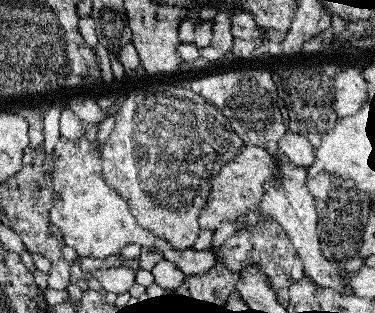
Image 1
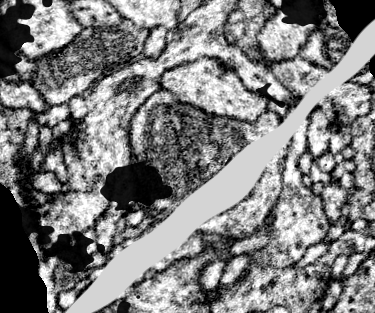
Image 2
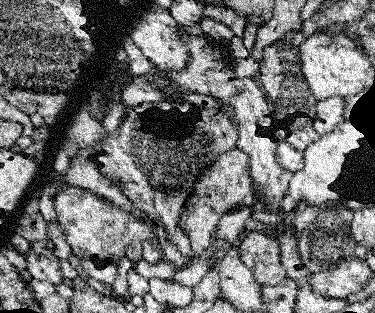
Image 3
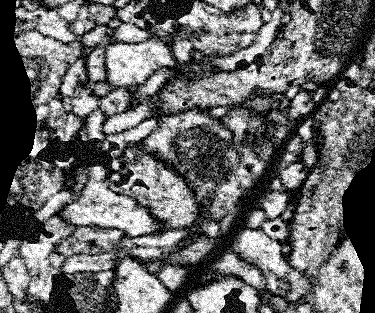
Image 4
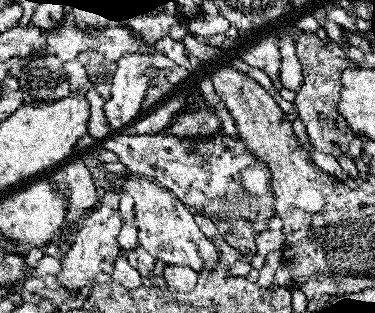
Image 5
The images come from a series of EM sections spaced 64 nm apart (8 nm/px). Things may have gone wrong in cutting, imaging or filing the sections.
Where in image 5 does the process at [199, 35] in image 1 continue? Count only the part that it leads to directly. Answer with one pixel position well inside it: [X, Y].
[182, 278]

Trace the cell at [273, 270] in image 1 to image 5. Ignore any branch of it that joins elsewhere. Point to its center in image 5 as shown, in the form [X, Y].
[101, 71]

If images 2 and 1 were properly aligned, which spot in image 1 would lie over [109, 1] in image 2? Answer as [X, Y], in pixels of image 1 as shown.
[354, 116]

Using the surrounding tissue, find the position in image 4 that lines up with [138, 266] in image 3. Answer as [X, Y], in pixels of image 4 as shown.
[101, 106]

